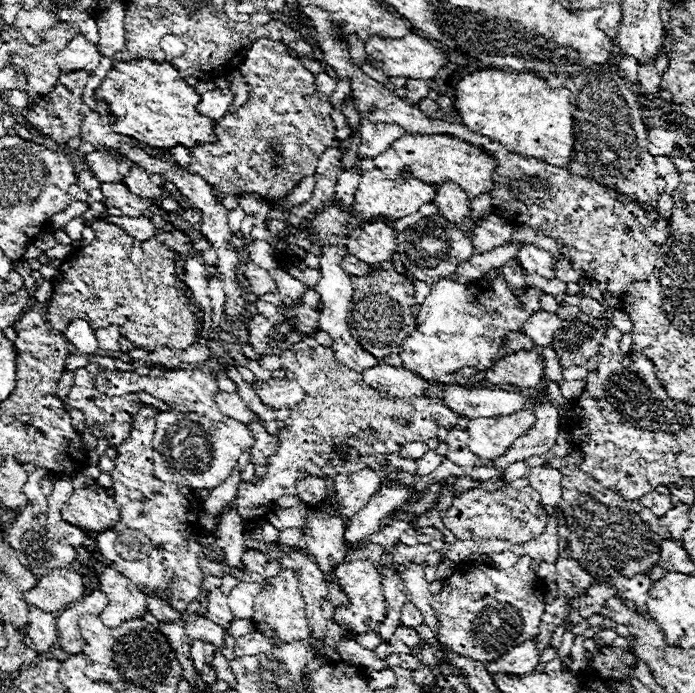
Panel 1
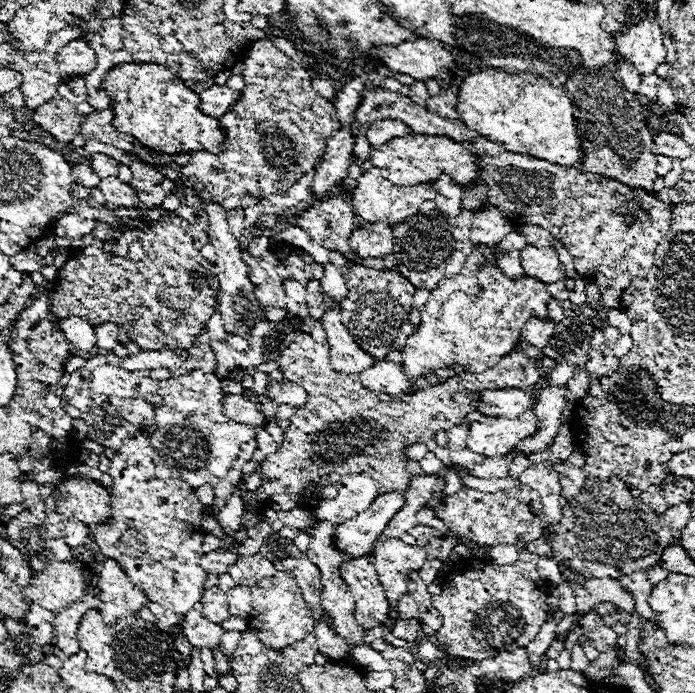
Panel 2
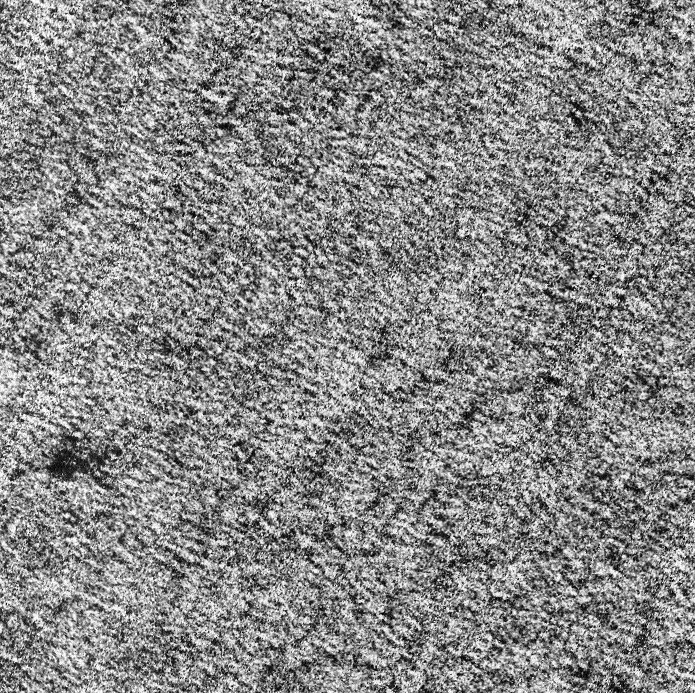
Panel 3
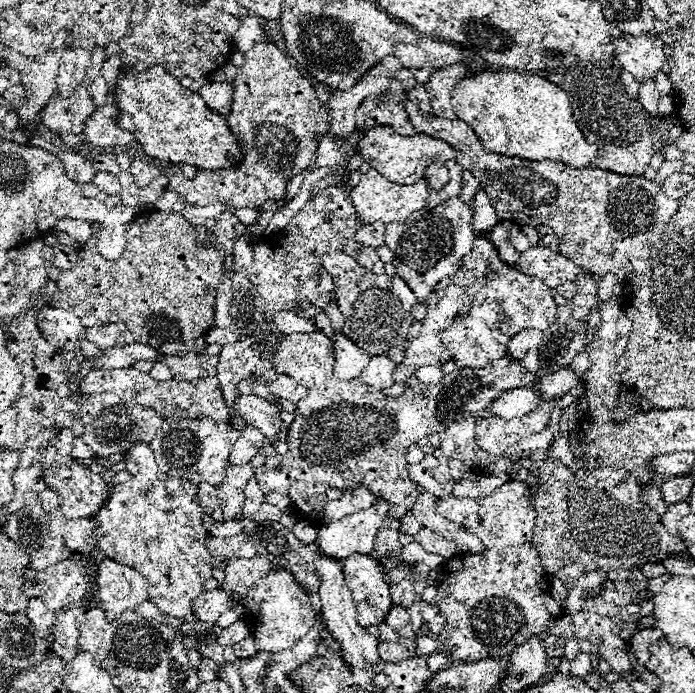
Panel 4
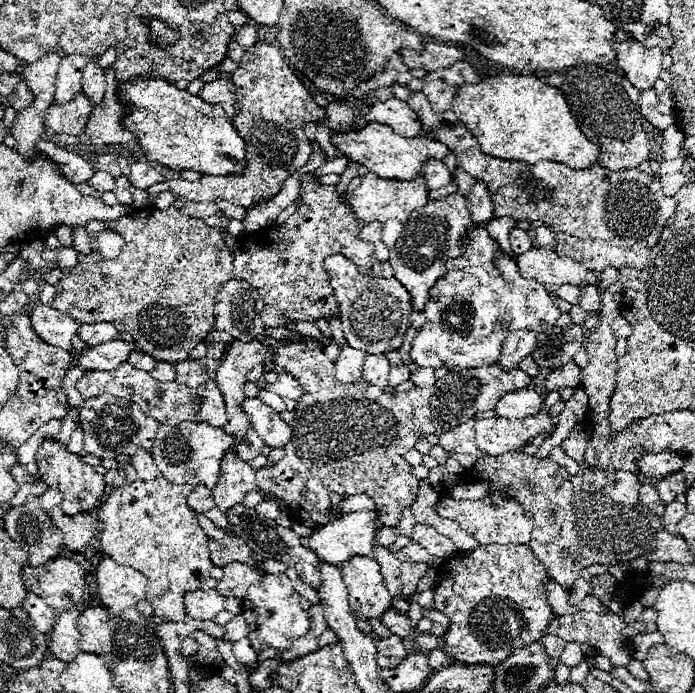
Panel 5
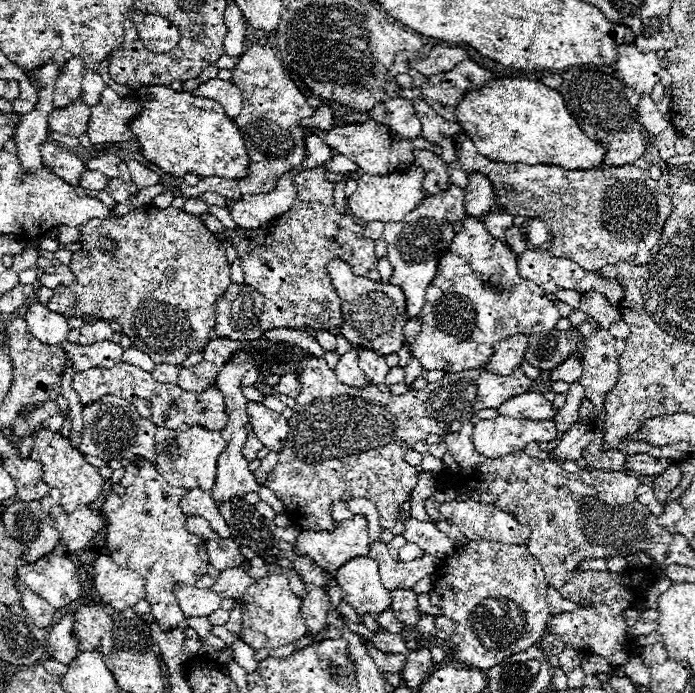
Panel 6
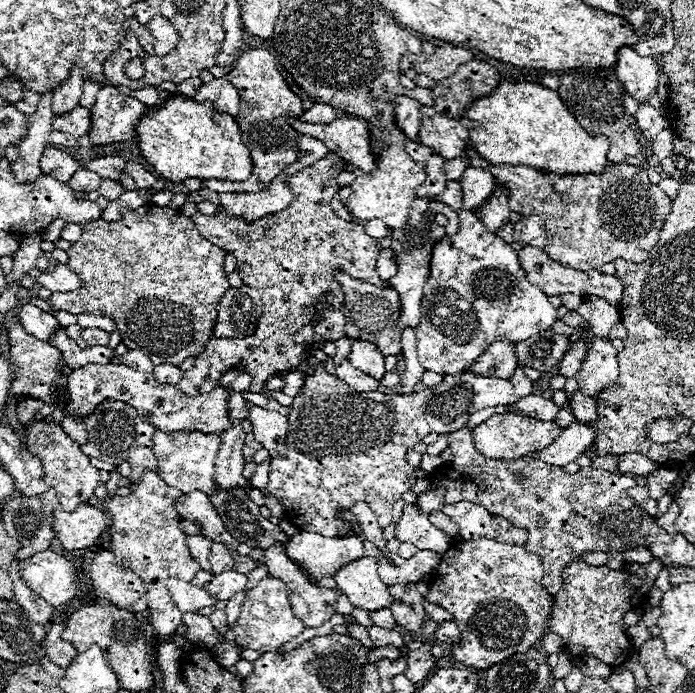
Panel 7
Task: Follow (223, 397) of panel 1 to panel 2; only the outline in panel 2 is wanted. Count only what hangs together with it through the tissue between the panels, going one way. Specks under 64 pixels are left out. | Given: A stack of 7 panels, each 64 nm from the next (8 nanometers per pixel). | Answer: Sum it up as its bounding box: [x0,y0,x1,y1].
[222,394,266,426]

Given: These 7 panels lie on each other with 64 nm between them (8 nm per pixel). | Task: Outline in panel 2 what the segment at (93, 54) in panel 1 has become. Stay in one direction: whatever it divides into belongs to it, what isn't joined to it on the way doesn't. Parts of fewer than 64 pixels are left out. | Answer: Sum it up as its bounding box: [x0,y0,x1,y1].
[56,40,96,80]

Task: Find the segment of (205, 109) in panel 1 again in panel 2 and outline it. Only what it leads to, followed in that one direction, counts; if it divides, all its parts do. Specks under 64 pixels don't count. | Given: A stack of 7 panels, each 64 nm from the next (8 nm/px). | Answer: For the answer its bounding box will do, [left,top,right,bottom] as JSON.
[198,84,238,118]

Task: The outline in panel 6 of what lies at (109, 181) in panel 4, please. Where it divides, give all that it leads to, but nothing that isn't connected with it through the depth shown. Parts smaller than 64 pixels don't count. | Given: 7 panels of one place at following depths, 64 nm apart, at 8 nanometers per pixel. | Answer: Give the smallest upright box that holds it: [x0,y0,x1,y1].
[80,170,108,190]

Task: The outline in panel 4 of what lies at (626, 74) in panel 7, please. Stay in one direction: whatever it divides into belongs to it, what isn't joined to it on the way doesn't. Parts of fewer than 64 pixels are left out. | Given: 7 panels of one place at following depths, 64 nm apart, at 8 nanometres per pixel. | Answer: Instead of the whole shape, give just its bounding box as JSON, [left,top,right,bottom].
[612,36,664,84]

